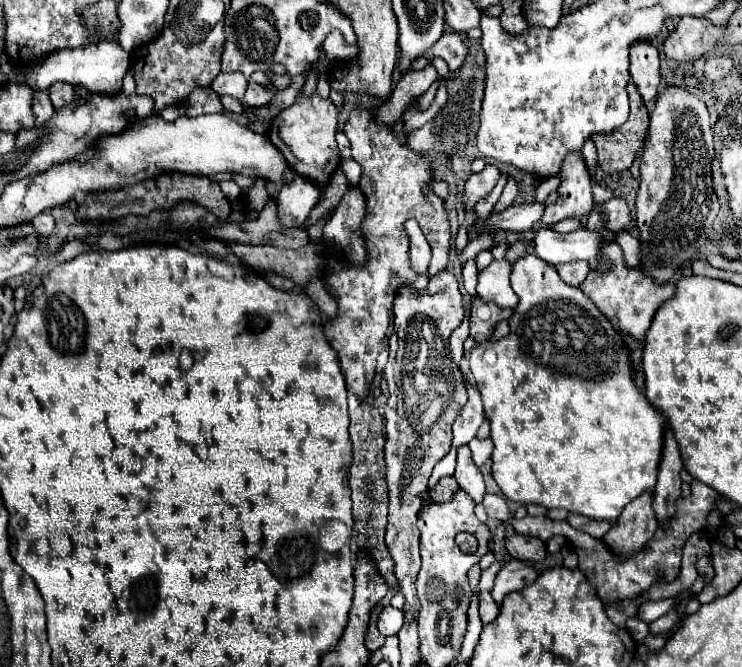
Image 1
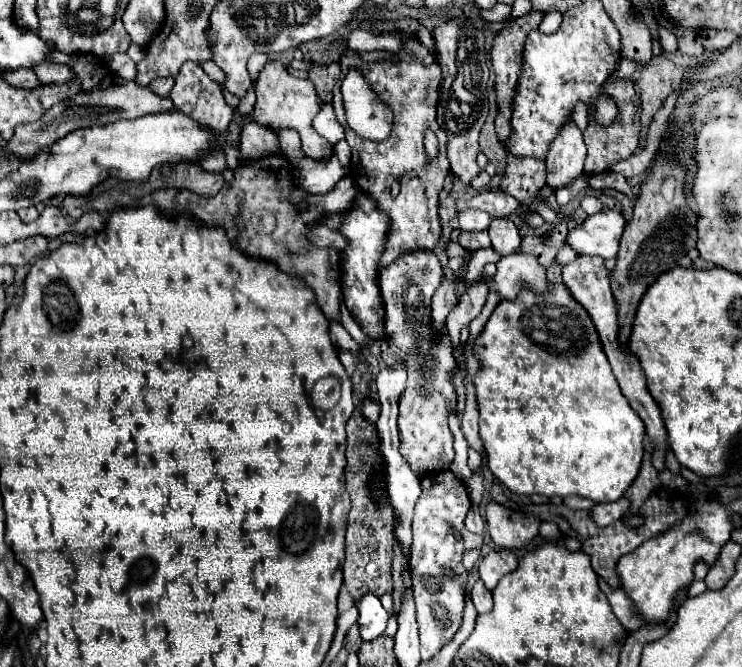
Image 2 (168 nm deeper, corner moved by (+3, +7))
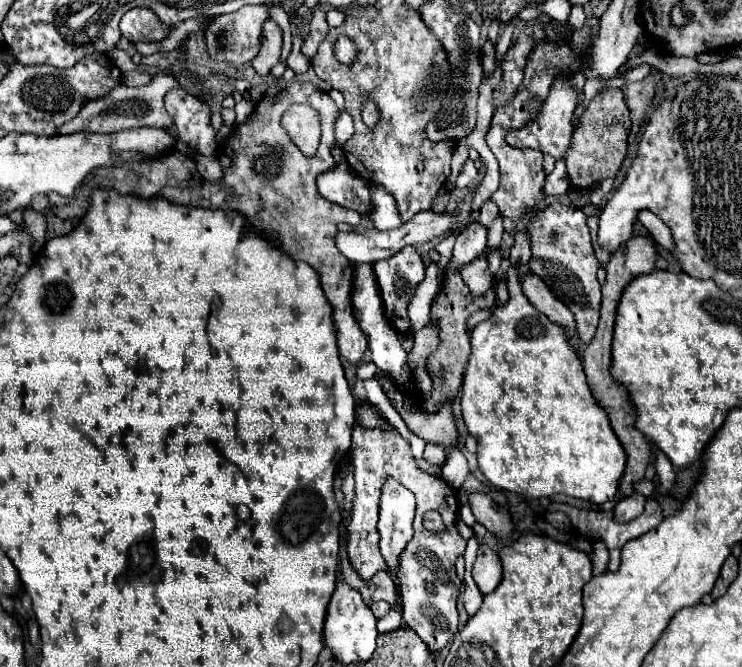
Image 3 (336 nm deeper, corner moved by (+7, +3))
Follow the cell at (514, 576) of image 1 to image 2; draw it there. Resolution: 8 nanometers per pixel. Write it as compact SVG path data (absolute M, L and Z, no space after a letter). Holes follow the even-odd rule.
M495 549L479 563L479 575L487 589L495 589L499 579L511 571L515 571L519 565L519 557L511 553L509 549Z

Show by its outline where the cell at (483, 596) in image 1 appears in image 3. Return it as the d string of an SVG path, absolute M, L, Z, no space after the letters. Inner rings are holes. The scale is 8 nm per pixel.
M469 573L469 575L465 575L463 583L465 583L465 591L463 591L463 605L465 605L465 611L473 617L473 615L479 611L479 607L481 607L483 595L481 595L479 587L475 585L475 581L471 579L471 573Z

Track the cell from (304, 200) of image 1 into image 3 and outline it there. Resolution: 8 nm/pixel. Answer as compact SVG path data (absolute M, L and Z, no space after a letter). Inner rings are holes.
M345 161L339 163L335 169L321 173L317 179L319 193L347 209L353 209L361 215L367 215L373 211L369 183L363 181Z

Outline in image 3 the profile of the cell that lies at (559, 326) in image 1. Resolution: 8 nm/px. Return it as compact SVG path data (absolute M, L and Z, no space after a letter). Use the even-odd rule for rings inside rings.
M513 265L507 271L507 281L509 281L509 289L511 289L511 297L509 297L507 305L497 307L493 311L491 319L479 323L471 333L471 359L467 363L465 377L463 377L463 387L461 387L463 421L467 425L469 435L473 435L475 441L477 441L479 469L491 481L493 487L497 487L501 491L511 491L511 493L517 493L517 495L525 495L525 497L551 497L555 493L565 493L565 495L585 499L585 501L591 501L591 503L599 503L599 505L605 503L605 501L613 501L615 493L619 489L619 477L623 475L623 449L619 449L619 441L615 441L615 433L611 433L607 413L603 413L603 409L599 409L599 405L595 405L595 401L591 397L591 389L587 389L587 379L583 377L583 361L575 353L575 349L569 345L569 341L565 337L565 329L551 323L525 297L521 285L517 281L517 273L515 273Z

